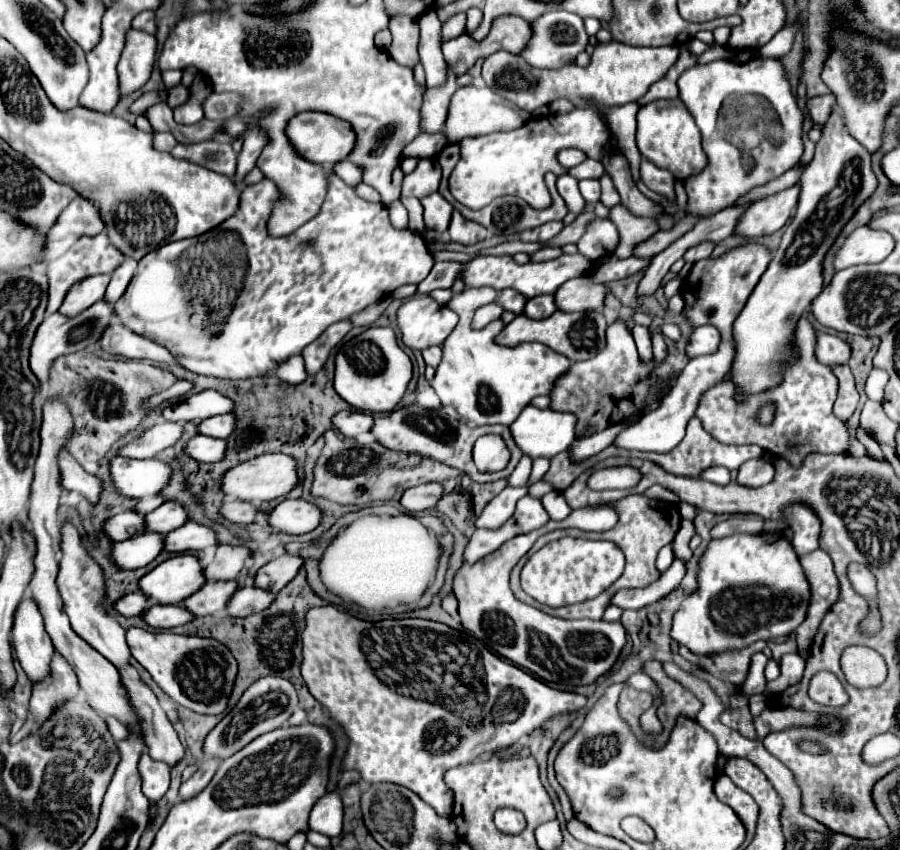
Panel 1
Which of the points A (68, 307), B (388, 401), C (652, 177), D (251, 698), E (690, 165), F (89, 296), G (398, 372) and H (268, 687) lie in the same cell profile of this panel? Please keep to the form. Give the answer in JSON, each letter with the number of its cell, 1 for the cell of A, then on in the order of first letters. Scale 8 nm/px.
{"A":1,"B":2,"C":3,"D":4,"E":5,"F":1,"G":2,"H":4}

